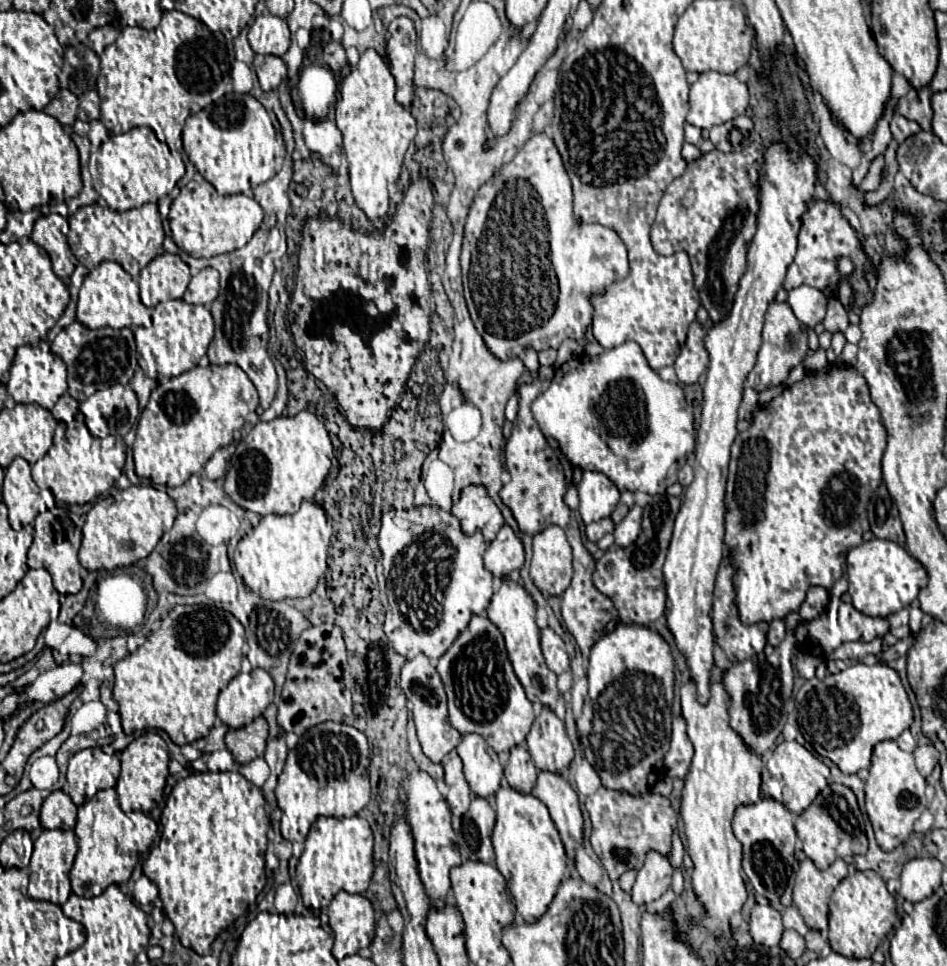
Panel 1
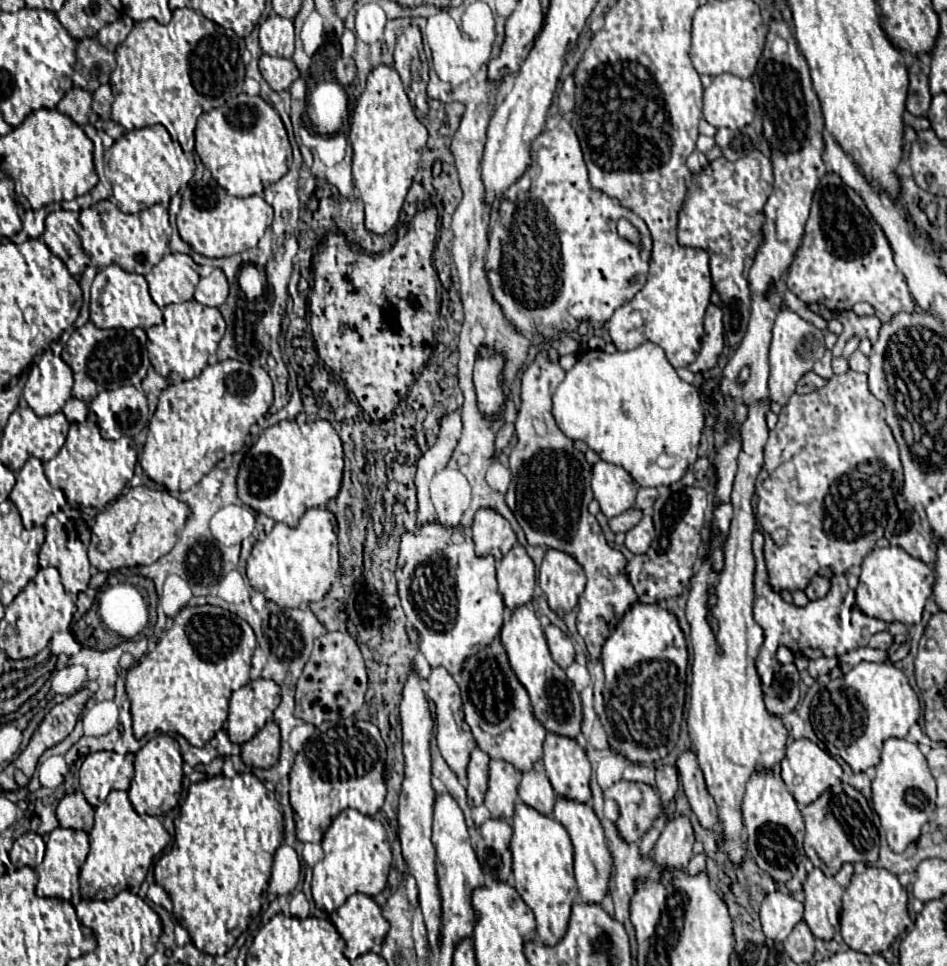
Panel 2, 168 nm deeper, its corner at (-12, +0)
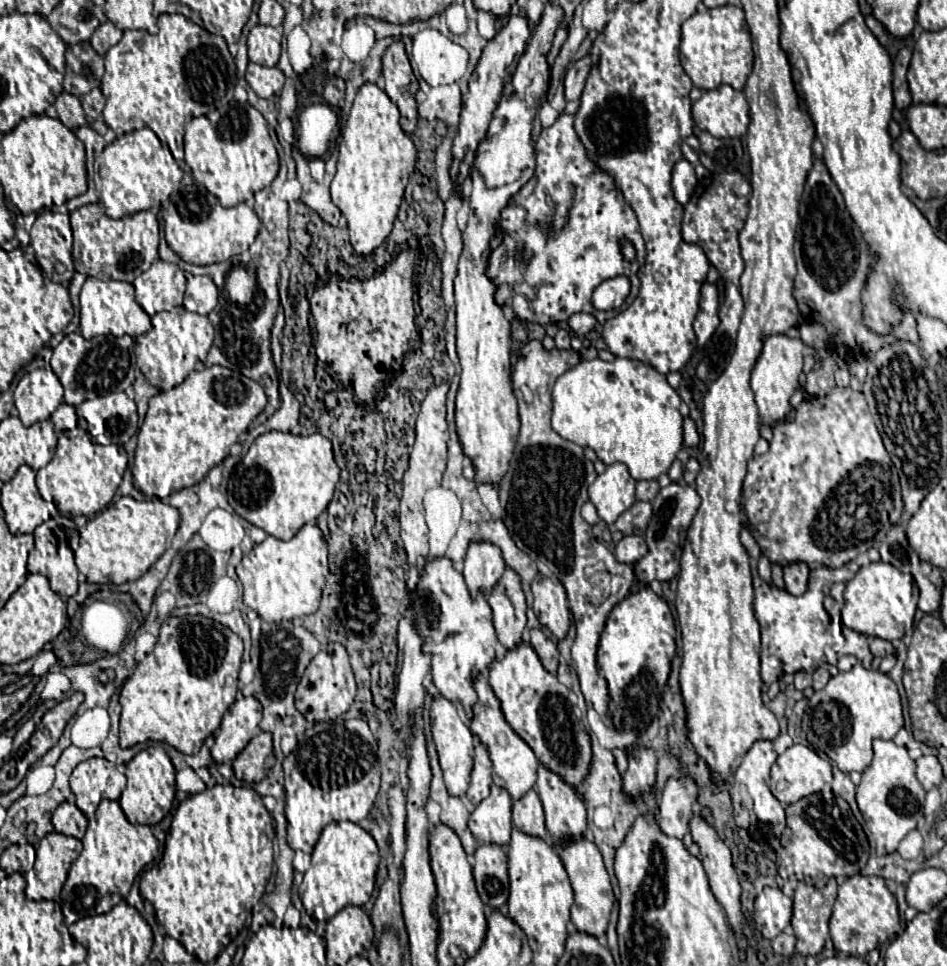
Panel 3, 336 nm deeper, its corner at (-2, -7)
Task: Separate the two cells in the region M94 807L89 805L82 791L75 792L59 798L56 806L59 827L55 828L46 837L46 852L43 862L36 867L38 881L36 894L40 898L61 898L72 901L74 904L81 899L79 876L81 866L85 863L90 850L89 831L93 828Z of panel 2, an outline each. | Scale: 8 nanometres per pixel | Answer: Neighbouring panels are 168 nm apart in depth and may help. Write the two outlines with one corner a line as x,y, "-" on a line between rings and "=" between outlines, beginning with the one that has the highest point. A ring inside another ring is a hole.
75,789
75,792
63,796
63,800
61,798
58,800
56,814
59,826
89,833
93,828
94,809
82,791
=
63,827
55,828
46,837
46,852
43,862
36,867
38,881
36,894
40,898
61,898
74,904
81,899
79,876
81,866
85,863
90,850
88,833
83,830
70,830

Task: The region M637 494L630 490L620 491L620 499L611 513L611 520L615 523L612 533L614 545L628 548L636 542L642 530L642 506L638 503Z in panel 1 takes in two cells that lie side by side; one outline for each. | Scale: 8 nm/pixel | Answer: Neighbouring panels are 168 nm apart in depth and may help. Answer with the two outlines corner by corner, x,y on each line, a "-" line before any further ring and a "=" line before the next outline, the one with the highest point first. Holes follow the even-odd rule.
630,490
620,491
617,507
611,513
611,520
615,525
621,523
626,514
629,513
629,509
638,503
638,500
635,500
637,497
637,494
632,493
=
637,503
629,509
623,521
616,524
612,536
614,545
620,548
628,548
636,542
642,530
642,506

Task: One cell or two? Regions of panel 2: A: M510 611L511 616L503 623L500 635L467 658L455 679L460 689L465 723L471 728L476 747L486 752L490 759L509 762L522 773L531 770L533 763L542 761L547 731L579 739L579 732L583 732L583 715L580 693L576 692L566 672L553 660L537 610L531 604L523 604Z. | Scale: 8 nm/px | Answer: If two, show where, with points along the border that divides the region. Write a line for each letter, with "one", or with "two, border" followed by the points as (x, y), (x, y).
A: two, border (499, 635), (503, 648), (506, 651), (510, 668), (526, 690), (534, 715), (548, 730)

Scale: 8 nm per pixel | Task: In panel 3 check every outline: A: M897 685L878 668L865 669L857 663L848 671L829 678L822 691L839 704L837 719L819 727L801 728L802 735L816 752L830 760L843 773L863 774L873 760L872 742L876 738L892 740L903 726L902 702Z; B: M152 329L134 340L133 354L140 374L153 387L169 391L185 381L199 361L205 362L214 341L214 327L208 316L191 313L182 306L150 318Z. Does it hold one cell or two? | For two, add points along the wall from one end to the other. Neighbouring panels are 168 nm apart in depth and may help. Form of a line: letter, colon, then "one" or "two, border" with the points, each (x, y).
A: one
B: one

